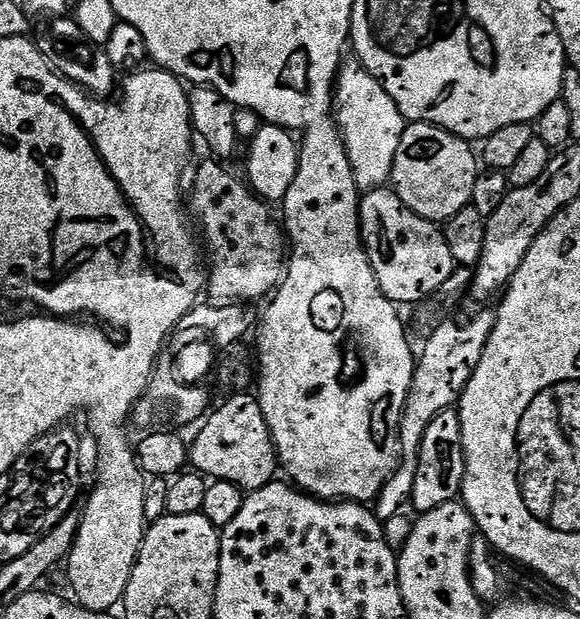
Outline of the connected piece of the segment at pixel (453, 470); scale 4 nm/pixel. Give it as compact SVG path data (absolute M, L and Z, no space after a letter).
M449 409L438 413L434 421L430 421L422 445L418 453L418 467L414 473L414 489L412 490L411 510L423 513L430 509L438 509L438 505L455 503L461 498L464 490L464 450L462 449L462 421L460 412Z

